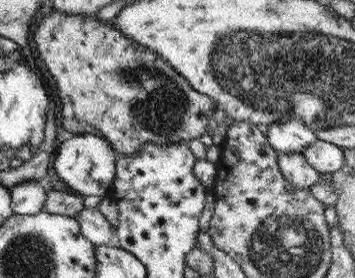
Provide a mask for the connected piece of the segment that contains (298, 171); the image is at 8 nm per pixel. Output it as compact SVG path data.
M277 153L276 162L282 177L294 189L308 189L321 179L301 153Z

